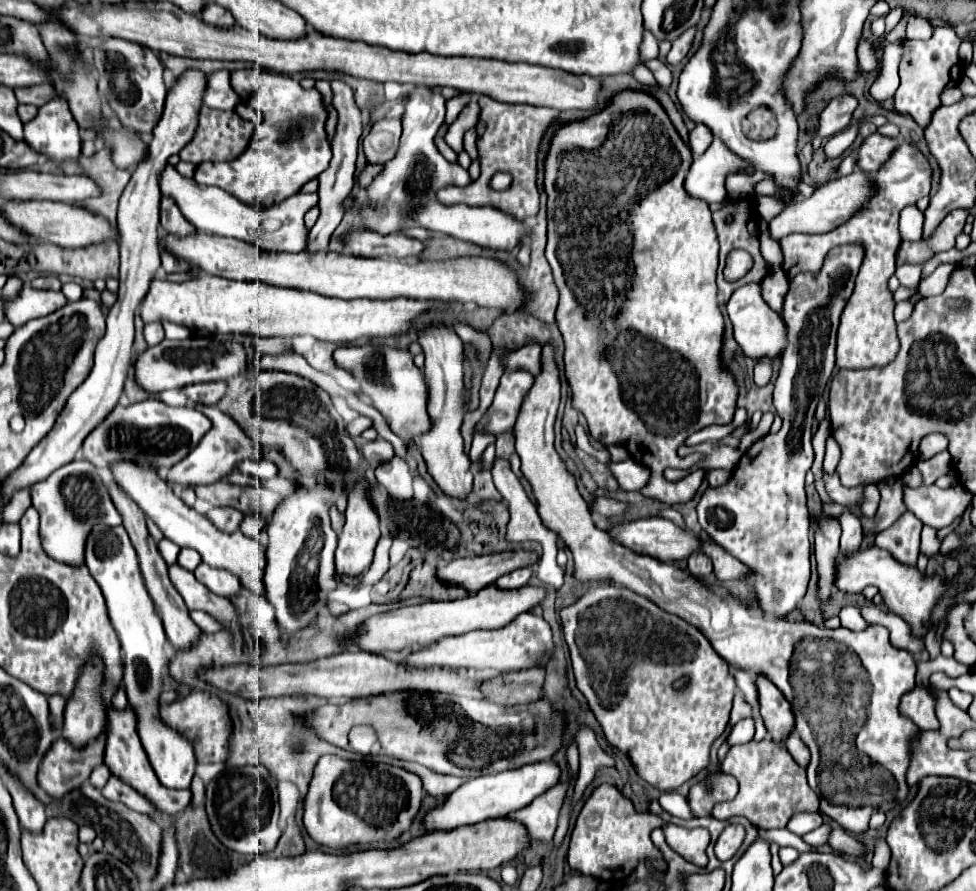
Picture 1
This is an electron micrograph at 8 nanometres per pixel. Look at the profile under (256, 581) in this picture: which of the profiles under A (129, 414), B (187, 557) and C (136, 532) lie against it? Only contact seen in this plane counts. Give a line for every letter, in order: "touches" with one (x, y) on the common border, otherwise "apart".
A: touches (129, 460)
B: touches (195, 550)
C: touches (129, 498)

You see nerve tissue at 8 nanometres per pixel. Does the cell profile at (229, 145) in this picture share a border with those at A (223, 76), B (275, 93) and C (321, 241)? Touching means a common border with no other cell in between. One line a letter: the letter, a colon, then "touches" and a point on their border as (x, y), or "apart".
A: touches (217, 109)
B: touches (231, 159)
C: apart

